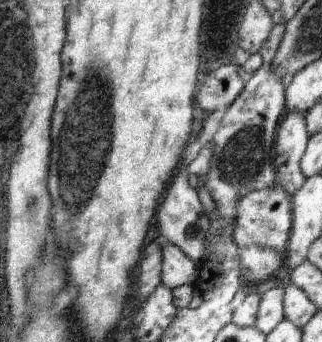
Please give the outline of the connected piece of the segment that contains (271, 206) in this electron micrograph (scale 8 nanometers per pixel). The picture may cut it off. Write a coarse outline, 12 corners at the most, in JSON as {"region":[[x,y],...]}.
{"region":[[274,185],[243,195],[233,217],[238,247],[283,257],[292,200]]}

